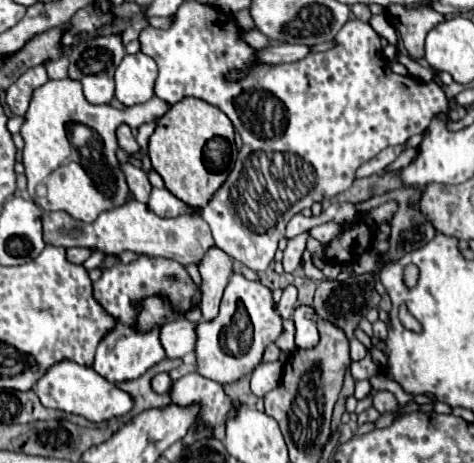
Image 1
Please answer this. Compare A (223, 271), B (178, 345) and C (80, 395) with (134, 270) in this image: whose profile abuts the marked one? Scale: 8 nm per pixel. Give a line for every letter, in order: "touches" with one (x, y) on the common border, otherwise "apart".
A: touches (201, 294)
B: touches (161, 343)
C: touches (102, 376)

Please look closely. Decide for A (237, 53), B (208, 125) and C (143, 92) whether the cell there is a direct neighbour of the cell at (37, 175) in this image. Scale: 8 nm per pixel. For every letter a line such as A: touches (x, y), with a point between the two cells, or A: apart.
A: touches (161, 99)
B: touches (164, 114)
C: touches (139, 103)

